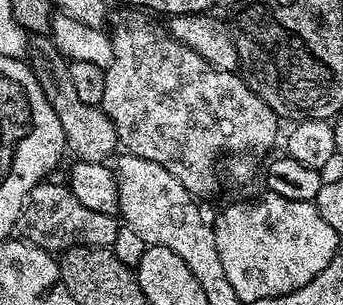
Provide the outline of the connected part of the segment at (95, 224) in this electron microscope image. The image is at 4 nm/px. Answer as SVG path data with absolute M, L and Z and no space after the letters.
M43 181L35 185L26 198L18 218L17 234L32 247L44 249L47 253L61 253L70 247L108 247L113 248L120 223L114 215L96 213L87 209L70 192L65 182Z

